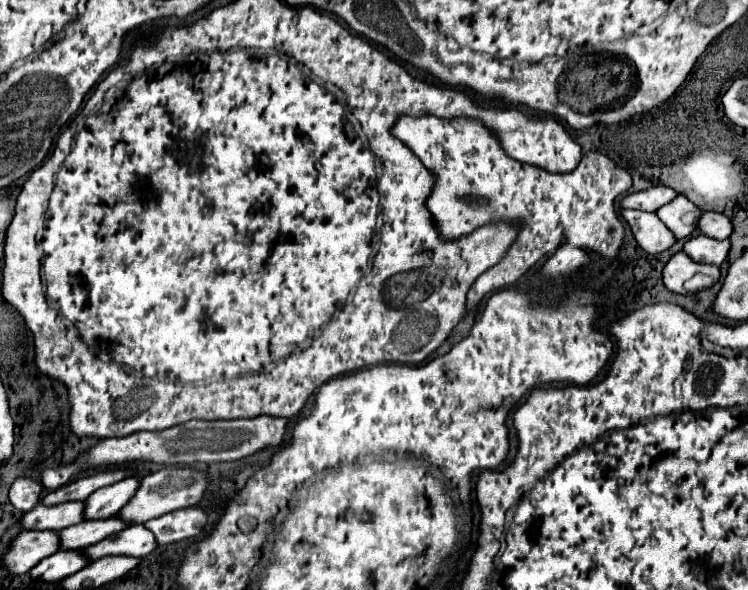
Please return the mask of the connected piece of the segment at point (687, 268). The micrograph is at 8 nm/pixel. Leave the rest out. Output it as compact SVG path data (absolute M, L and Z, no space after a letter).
M678 252L670 258L670 262L664 266L664 284L668 290L678 292L678 294L686 294L684 290L684 282L688 278L692 278L696 272L708 274L714 280L720 280L720 268L718 266L710 266L710 264L700 264L694 262L690 256L686 256L686 252Z

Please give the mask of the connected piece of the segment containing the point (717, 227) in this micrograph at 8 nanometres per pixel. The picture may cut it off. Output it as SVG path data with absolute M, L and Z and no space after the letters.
M704 212L698 226L700 226L702 234L716 238L716 240L726 240L732 234L730 218L724 214L718 214L718 212Z

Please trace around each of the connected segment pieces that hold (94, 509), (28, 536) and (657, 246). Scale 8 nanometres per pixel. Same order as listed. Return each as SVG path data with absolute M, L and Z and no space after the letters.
M126 478L120 480L112 486L104 486L96 490L92 496L86 498L86 520L100 520L100 518L110 518L120 512L128 500L136 494L136 488L140 488L138 478Z
M24 530L14 538L10 550L2 556L2 564L12 574L30 572L40 560L60 550L60 532L56 530Z
M624 210L622 216L630 224L638 246L650 254L662 254L676 242L676 236L666 228L664 222L660 222L656 214L640 210Z

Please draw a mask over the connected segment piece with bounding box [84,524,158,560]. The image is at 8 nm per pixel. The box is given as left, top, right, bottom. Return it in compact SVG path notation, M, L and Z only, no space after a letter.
M140 524L140 526L130 526L114 536L108 536L104 540L100 540L98 544L92 544L88 548L84 548L84 554L90 560L98 560L104 556L136 556L136 558L144 558L148 556L152 550L158 548L156 538L152 536L152 532Z

